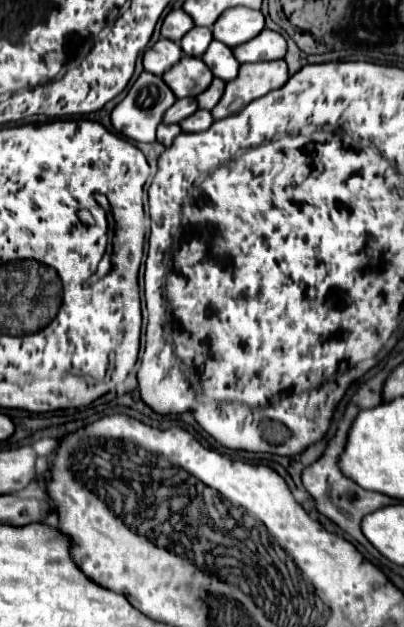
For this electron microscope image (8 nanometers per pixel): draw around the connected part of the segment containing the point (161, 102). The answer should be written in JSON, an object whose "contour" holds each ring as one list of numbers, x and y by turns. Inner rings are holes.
{"contour":[[143,71,139,75,139,79,133,83,133,87,129,89,127,97,113,109,111,113,111,123,113,127,123,133,125,137,139,141,139,143,153,143,155,141,155,129,163,119,163,113,175,103,175,95,173,91,165,85,165,81,153,73]]}

